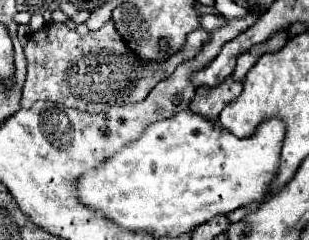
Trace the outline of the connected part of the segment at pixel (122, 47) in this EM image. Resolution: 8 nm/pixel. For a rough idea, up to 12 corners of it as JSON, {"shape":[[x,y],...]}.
{"shape":[[114,21],[80,35],[46,23],[24,47],[22,107],[100,113],[144,101],[194,59],[194,29],[160,61]]}

